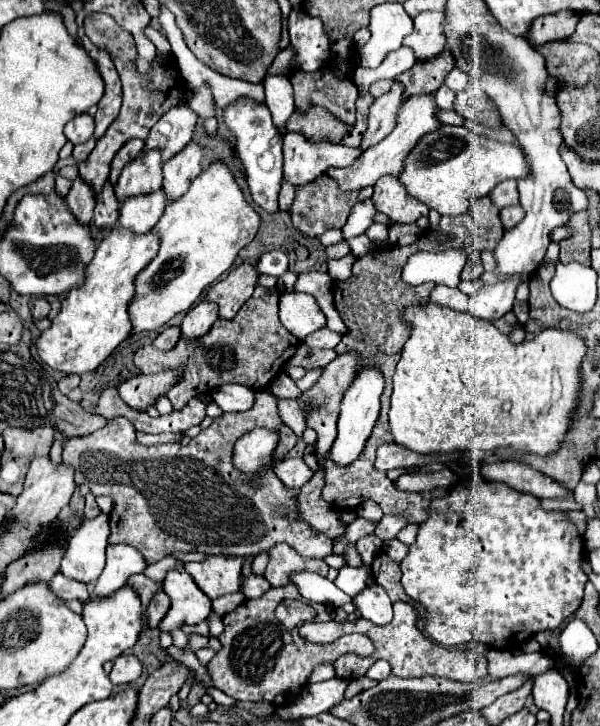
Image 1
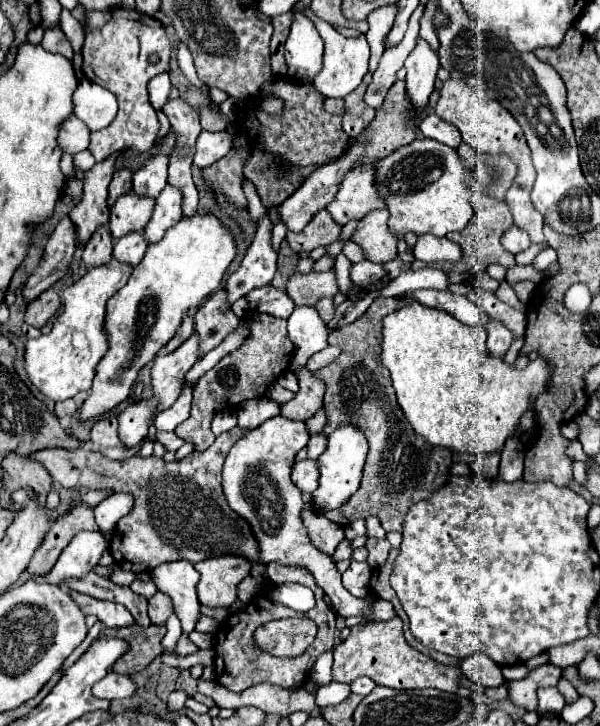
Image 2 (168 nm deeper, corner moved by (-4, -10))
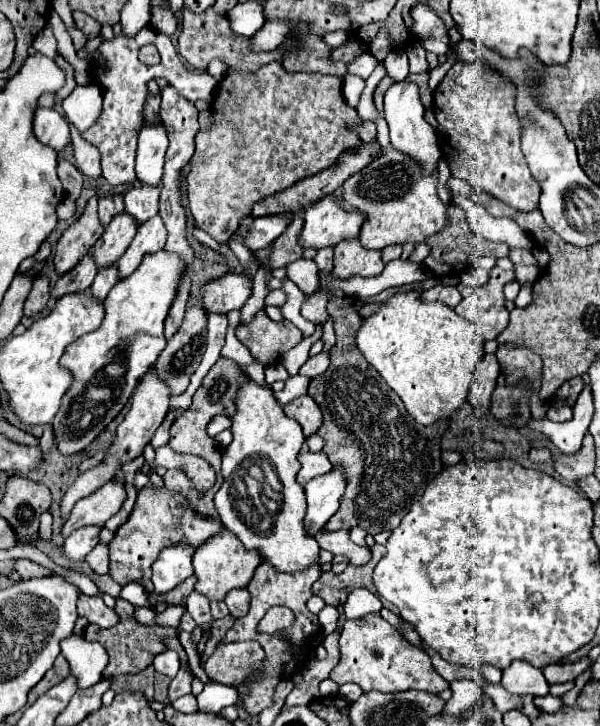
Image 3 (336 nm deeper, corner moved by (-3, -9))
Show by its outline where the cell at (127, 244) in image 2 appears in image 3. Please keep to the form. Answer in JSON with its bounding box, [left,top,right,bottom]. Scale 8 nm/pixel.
[91,263,119,299]

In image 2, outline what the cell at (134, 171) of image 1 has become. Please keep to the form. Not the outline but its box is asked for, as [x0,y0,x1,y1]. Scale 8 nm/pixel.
[110,192,154,240]

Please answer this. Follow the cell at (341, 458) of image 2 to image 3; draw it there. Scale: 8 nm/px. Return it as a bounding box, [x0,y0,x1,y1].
[303,465,347,535]

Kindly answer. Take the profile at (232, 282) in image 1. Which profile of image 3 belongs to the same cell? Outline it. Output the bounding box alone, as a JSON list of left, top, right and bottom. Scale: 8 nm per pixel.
[157,305,207,395]

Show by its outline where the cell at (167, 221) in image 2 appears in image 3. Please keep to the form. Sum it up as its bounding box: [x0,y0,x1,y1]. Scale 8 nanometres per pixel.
[117,215,167,279]

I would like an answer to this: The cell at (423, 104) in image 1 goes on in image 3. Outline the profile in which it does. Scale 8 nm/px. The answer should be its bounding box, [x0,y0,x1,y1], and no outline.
[299,193,365,247]

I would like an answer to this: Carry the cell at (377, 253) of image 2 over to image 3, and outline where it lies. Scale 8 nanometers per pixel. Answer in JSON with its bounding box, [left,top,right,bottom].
[333,237,385,277]

